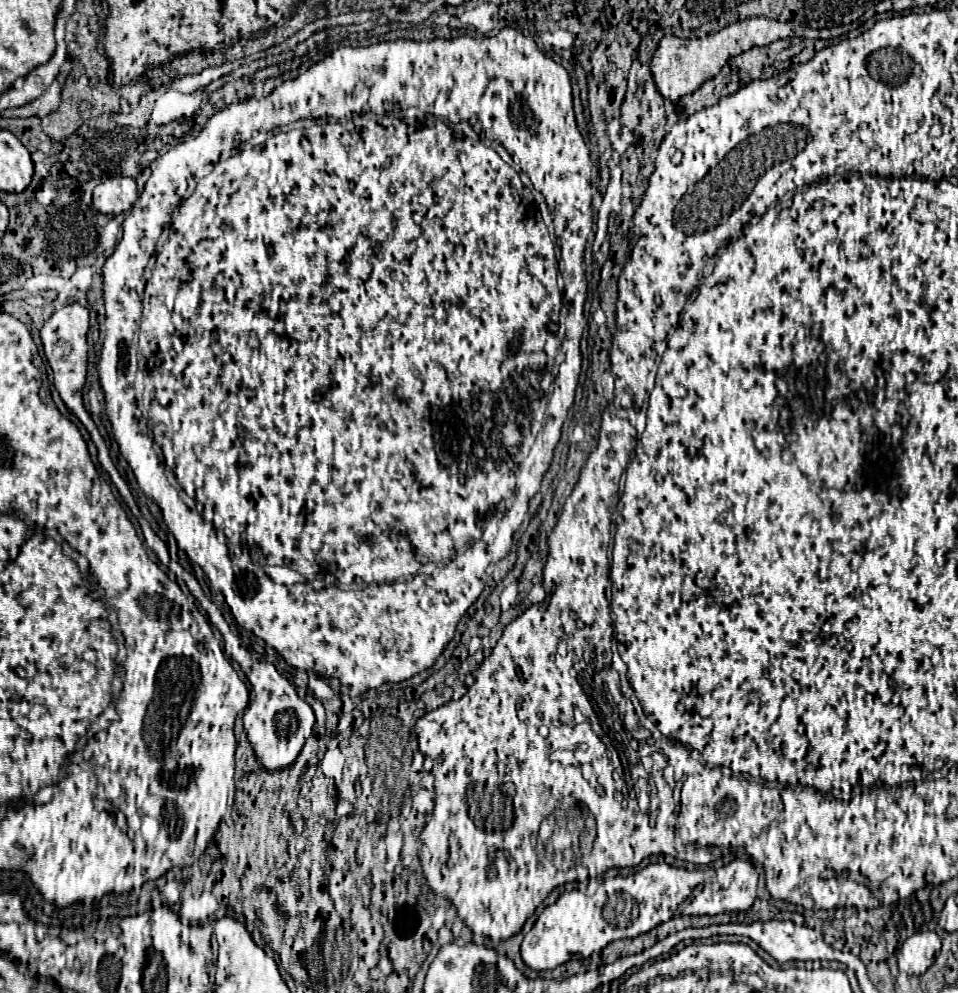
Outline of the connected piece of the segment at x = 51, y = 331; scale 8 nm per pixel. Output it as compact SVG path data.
M74 302L74 304L68 304L68 306L56 310L56 312L50 316L50 320L44 324L44 328L40 330L40 338L42 338L42 344L44 344L44 354L46 354L46 360L48 360L48 364L50 364L50 368L52 368L52 372L54 372L54 388L58 390L58 394L60 394L60 398L64 400L66 408L68 408L68 410L84 424L84 428L88 430L92 442L96 444L96 448L98 448L98 462L100 462L100 466L110 474L114 486L118 488L120 496L122 496L124 502L128 504L130 512L138 518L138 524L140 524L140 528L142 528L142 534L144 534L144 540L146 540L148 548L160 558L162 564L168 564L168 562L170 562L170 556L168 556L166 544L150 530L150 524L142 518L142 514L140 514L140 510L138 510L138 506L136 506L136 502L134 502L134 498L132 498L132 494L130 494L130 488L127 482L118 474L116 466L112 464L110 454L108 454L108 448L106 448L106 444L104 444L100 432L98 432L98 428L94 430L94 422L92 422L90 414L84 410L84 404L82 404L82 388L84 388L84 382L86 382L86 364L88 364L88 362L86 362L86 358L88 358L86 332L88 332L88 328L90 328L90 322L88 322L88 320L90 320L90 318L88 318L88 308L84 308L84 306L80 306L80 304Z

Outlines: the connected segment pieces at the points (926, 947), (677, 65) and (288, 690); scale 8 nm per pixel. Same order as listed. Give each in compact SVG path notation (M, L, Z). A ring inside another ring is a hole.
M918 932L910 936L898 952L898 968L908 976L924 974L940 952L942 940L936 932Z
M750 18L750 20L734 22L722 28L720 32L698 40L682 40L676 36L666 36L660 40L658 50L652 58L652 66L650 66L652 76L664 98L678 100L698 90L706 80L714 78L732 56L738 56L754 46L768 46L780 38L790 38L790 36L808 38L808 26L802 26L798 22L778 22L772 18Z
M185 571L183 580L199 605L206 610L209 622L222 632L222 636L224 636L224 652L234 662L240 664L242 672L246 674L248 682L252 684L254 700L244 710L242 718L244 718L244 730L246 730L248 740L250 740L250 744L252 744L252 748L256 752L258 762L266 770L270 770L270 772L282 770L282 768L290 766L296 760L296 756L300 754L306 738L312 734L312 726L314 726L314 712L312 712L312 708L308 706L306 700L300 700L300 696L296 694L296 688L284 676L280 676L270 662L266 662L258 652L242 646L240 636L230 632L230 626L226 624L222 612L216 608L216 604L210 598L206 598L205 593L193 574ZM300 704L302 704L302 714L298 716L296 708L300 708Z

